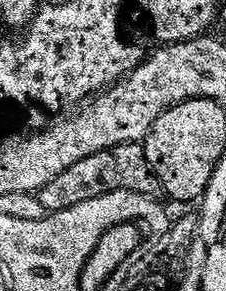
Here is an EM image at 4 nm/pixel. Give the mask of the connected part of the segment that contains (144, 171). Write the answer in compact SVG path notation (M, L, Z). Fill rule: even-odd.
M141 143L121 144L100 154L92 154L92 158L84 158L83 161L76 162L76 166L64 170L60 178L52 178L48 186L40 189L36 193L36 200L42 203L41 211L49 214L75 208L80 206L80 202L92 202L92 198L100 198L116 190L139 192L152 197L157 197L162 192L162 184L156 178L146 157L145 147Z

